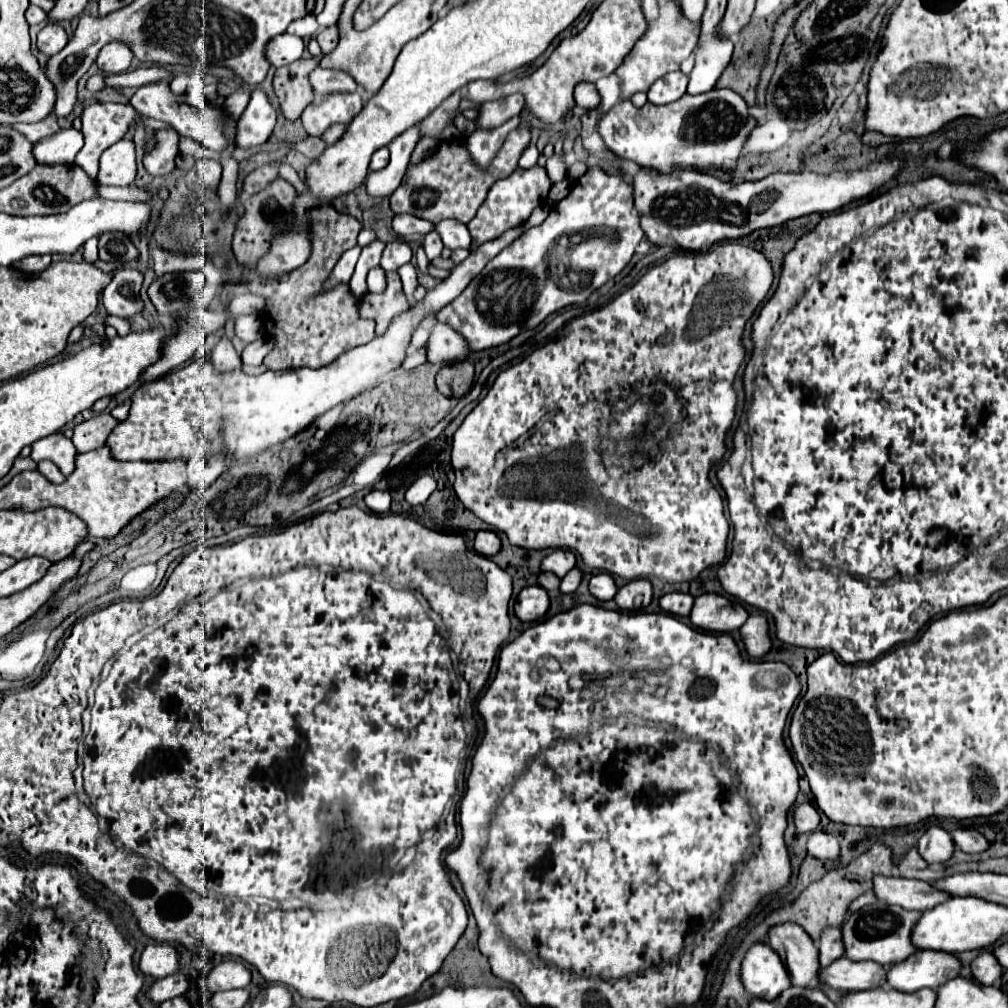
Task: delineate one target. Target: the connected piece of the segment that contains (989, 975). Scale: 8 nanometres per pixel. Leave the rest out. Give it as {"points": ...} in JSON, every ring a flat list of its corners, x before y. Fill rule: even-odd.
{"points":[[983,951,971,961,971,973,981,985,995,985,1001,977,1001,967,993,953]]}

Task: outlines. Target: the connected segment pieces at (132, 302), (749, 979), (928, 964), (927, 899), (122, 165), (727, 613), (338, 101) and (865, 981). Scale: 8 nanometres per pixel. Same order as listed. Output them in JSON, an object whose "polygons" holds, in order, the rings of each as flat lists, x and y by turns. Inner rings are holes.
{"polygons":[[[121,269,113,275,111,283,103,289,101,299,109,315,131,319,143,311,143,299,139,295,143,275,135,269]],[[753,943,749,947,741,961,739,977,747,993,765,1001,773,1001,781,991,791,987,785,965,767,943]],[[915,951,905,961,895,963,887,969,887,983,899,991,919,991,923,987,937,989,949,977,957,977,957,975,959,975,959,961,955,955,943,951]],[[885,875,873,877,873,893,883,903,901,905,903,909,915,909,915,911,927,911,933,905,939,905,945,899,949,899,947,893,933,889,925,881,885,877]],[[121,139,111,145,99,159,99,185,117,185,127,187,136,177,136,152,131,139]],[[703,593,695,597,695,605,691,609,691,623,703,631,711,633,729,633,739,629,747,621,749,613,743,605,733,603,715,593]],[[333,93,329,97,323,97,323,101,311,103,301,119,303,127,310,136,321,136,325,129,329,129,333,123,349,125,353,117,363,109,359,93]],[[839,957,827,967,819,969,819,981,823,987,833,991,863,991,877,987,877,975,879,985,885,985,885,969,873,961,849,961,845,957]]]}

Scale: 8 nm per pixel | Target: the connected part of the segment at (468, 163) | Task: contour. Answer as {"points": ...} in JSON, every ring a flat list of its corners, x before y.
{"points":[[519,127,513,133,509,133,507,141,503,143,501,151,497,153,497,157,493,159,489,169,481,169,471,161,461,139,443,141,429,159,407,169,399,189,395,189,393,195,389,197,393,213,397,213,397,215,411,213,411,215,431,221,433,225,437,225,443,219,457,219,461,223,469,223,475,217,477,209,483,205,489,187,497,179,509,177,511,169,517,167,517,161,519,161,523,149,529,145,529,139,531,139,531,135,529,135,527,127]]}

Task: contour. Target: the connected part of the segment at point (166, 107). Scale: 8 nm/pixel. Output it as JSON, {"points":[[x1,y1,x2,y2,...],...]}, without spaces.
{"points":[[157,81,157,83,149,83,149,85,143,85,135,91,135,95,131,97,131,105,141,113,141,115,147,115,147,117,153,117,153,119,159,119,167,125,171,125,181,137,189,137,197,143,201,143,203,147,211,149,211,151,217,151,221,153,225,147,227,147,227,141,223,137,223,131,221,131,221,109,205,109,205,111,199,111,199,109,193,109,185,103,179,101,177,95,171,93,169,89,169,83,167,81]]}

